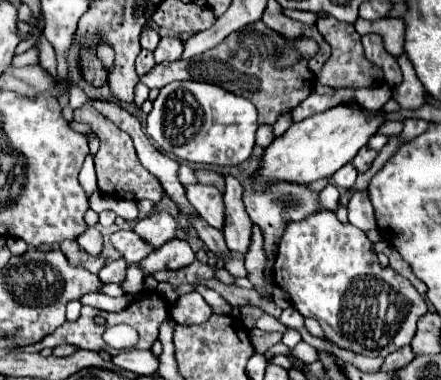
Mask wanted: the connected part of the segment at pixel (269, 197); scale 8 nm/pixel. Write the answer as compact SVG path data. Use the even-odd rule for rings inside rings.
M292 183L272 185L270 191L266 191L266 193L252 193L250 187L246 187L246 191L244 191L244 205L246 205L246 211L248 211L250 219L252 219L252 223L256 223L262 229L262 233L264 233L264 251L268 255L268 265L264 269L264 277L268 281L272 281L272 275L270 275L272 273L272 263L274 263L274 257L276 257L276 249L278 249L278 241L280 241L284 225L288 221L300 221L306 215L318 211L320 209L318 193L310 191L308 187L292 185Z

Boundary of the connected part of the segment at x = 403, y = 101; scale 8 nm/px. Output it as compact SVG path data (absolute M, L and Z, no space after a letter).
M405 52L398 57L400 69L404 73L404 81L400 87L394 89L392 99L400 105L400 109L420 109L425 103L425 90L422 83L416 79L416 71Z

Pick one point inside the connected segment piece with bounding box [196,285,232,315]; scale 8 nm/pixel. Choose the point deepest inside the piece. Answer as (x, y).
(218, 305)

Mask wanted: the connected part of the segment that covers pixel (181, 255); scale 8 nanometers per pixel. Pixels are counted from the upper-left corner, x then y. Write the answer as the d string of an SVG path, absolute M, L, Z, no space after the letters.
M178 237L170 239L170 243L164 243L160 249L152 251L144 261L144 273L154 273L160 269L180 269L194 261L194 251L190 249L188 241L182 241Z

